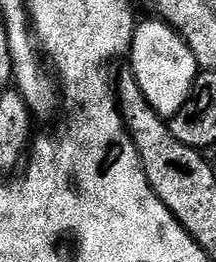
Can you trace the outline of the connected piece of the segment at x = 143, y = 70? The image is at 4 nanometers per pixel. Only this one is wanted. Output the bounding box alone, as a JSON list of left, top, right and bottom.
[128,19,200,119]

